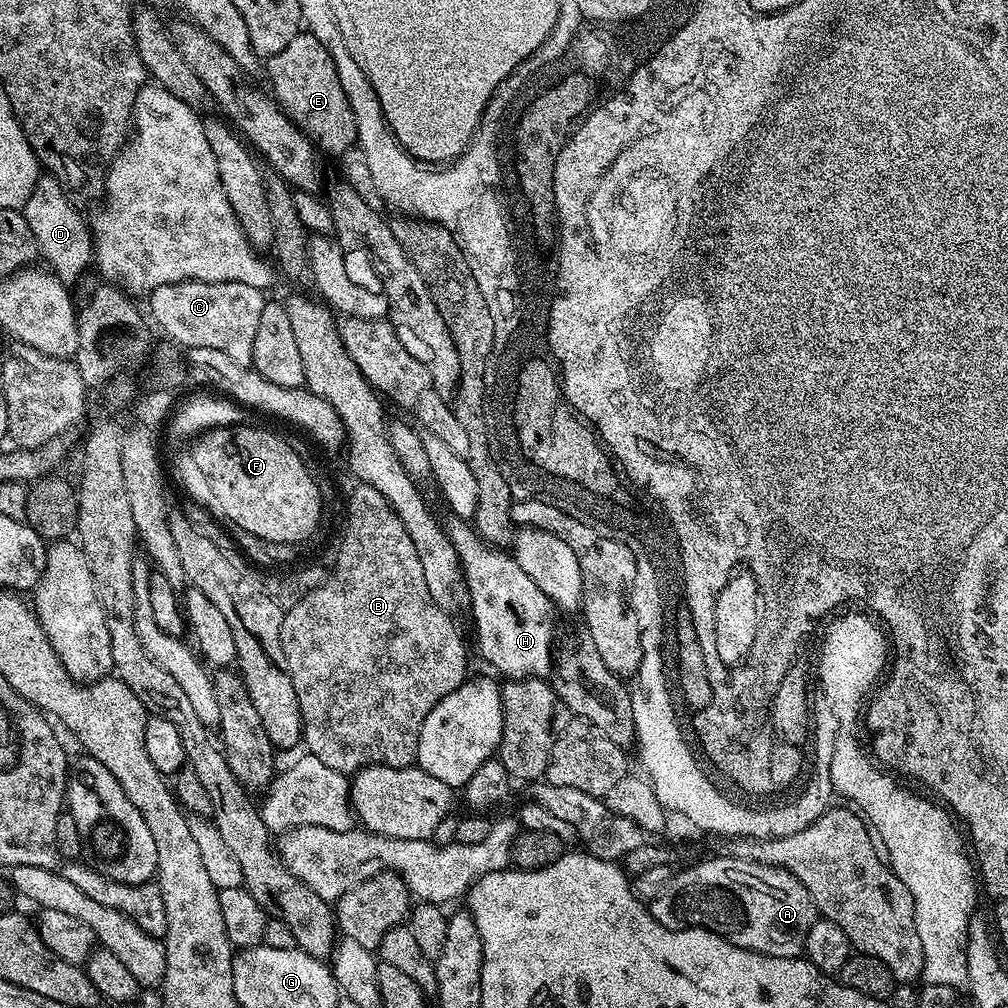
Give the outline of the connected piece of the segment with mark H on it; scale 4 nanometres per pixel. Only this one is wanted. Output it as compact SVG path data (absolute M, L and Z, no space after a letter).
M453 519L448 533L464 571L468 602L483 658L507 679L547 677L554 666L554 605L518 566L515 556L484 543L467 520Z

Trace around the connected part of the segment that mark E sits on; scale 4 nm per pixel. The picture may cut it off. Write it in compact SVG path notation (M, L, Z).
M306 30L300 31L282 50L282 54L267 57L271 95L321 153L340 156L356 144L356 123L350 102L338 82L338 74L326 46Z

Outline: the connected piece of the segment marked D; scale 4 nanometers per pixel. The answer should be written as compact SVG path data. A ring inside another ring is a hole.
M51 174L41 175L40 181L34 186L30 198L22 209L26 222L30 226L30 234L36 239L36 250L39 259L62 283L72 286L89 267L94 264L94 249L89 221L83 216L70 199L63 184Z

